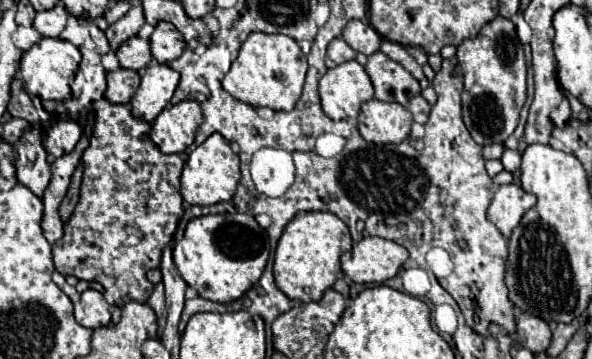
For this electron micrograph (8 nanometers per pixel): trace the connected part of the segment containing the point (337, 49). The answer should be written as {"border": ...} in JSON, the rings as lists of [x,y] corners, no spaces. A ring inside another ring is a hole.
{"border":[[[339,37],[339,39],[333,39],[327,47],[327,57],[325,57],[325,65],[327,67],[335,67],[335,65],[341,65],[345,61],[351,61],[351,59],[357,59],[357,53]]]}

